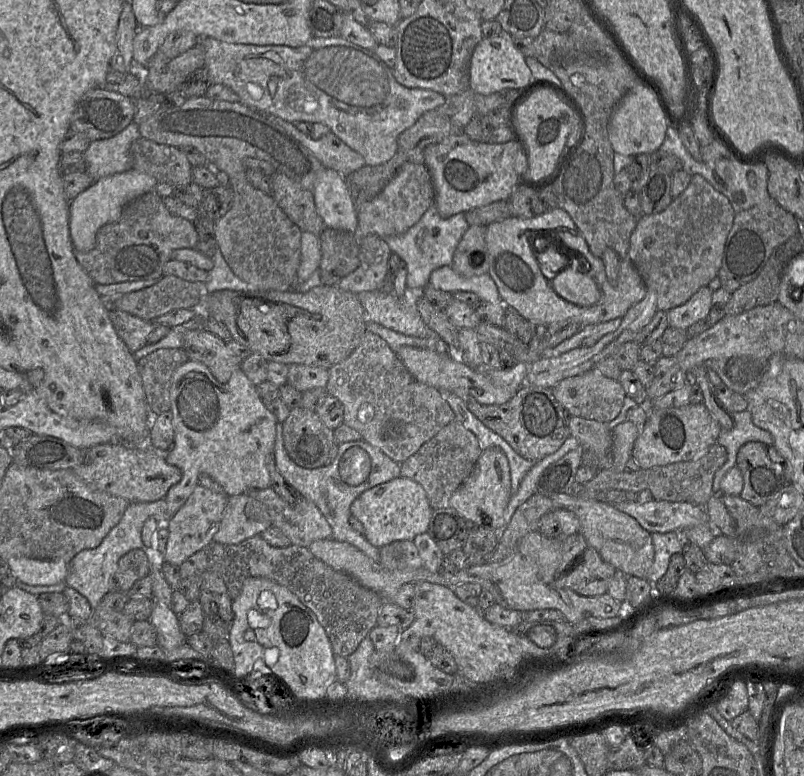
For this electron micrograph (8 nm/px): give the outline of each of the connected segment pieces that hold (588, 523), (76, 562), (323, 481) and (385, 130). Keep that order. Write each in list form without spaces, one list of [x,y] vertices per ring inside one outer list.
[[[567,493],[551,495],[550,499],[554,503],[554,509],[567,509],[578,517],[579,533],[586,539],[588,547],[596,549],[604,561],[627,576],[647,579],[654,561],[652,533],[644,529],[636,519],[612,504],[596,499],[581,498]]]
[[[165,499],[130,503],[118,524],[109,531],[99,546],[80,551],[69,562],[66,585],[83,595],[93,609],[97,608],[102,598],[110,592],[111,578],[118,569],[119,560],[130,551],[145,547],[141,539],[141,530],[149,517],[154,517],[159,526],[169,521],[169,510]]]
[[[278,421],[273,456],[277,470],[285,481],[305,499],[313,502],[325,517],[332,529],[332,537],[335,540],[353,545],[374,562],[379,562],[379,548],[370,544],[363,535],[356,532],[349,524],[350,507],[353,501],[364,491],[400,477],[400,464],[377,447],[359,439],[340,444],[336,458],[328,466],[314,469],[300,467],[288,456],[284,448],[282,423]]]
[[[312,37],[301,47],[284,45],[233,44],[215,38],[198,39],[205,49],[205,64],[212,84],[231,88],[245,106],[259,112],[280,117],[288,122],[322,123],[338,138],[357,151],[365,164],[376,166],[389,161],[398,151],[397,140],[420,116],[445,103],[446,97],[438,92],[407,88],[394,78],[392,69],[373,49],[365,49],[342,37]]]

